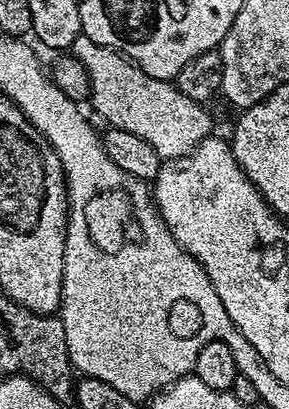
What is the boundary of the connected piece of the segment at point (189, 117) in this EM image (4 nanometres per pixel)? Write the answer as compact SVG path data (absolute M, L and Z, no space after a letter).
M84 33L74 41L72 54L90 79L88 102L107 122L106 126L140 136L156 150L162 160L184 158L205 138L211 137L213 130L210 129L214 122L206 111L207 107L189 99L173 81L165 82L148 76L129 58L109 46L97 46Z

